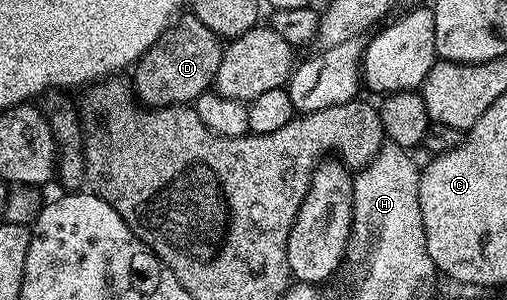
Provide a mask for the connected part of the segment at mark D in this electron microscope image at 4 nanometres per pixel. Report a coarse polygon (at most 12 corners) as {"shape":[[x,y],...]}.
{"shape":[[181,18],[134,65],[148,109],[191,104],[215,84],[221,40]]}

